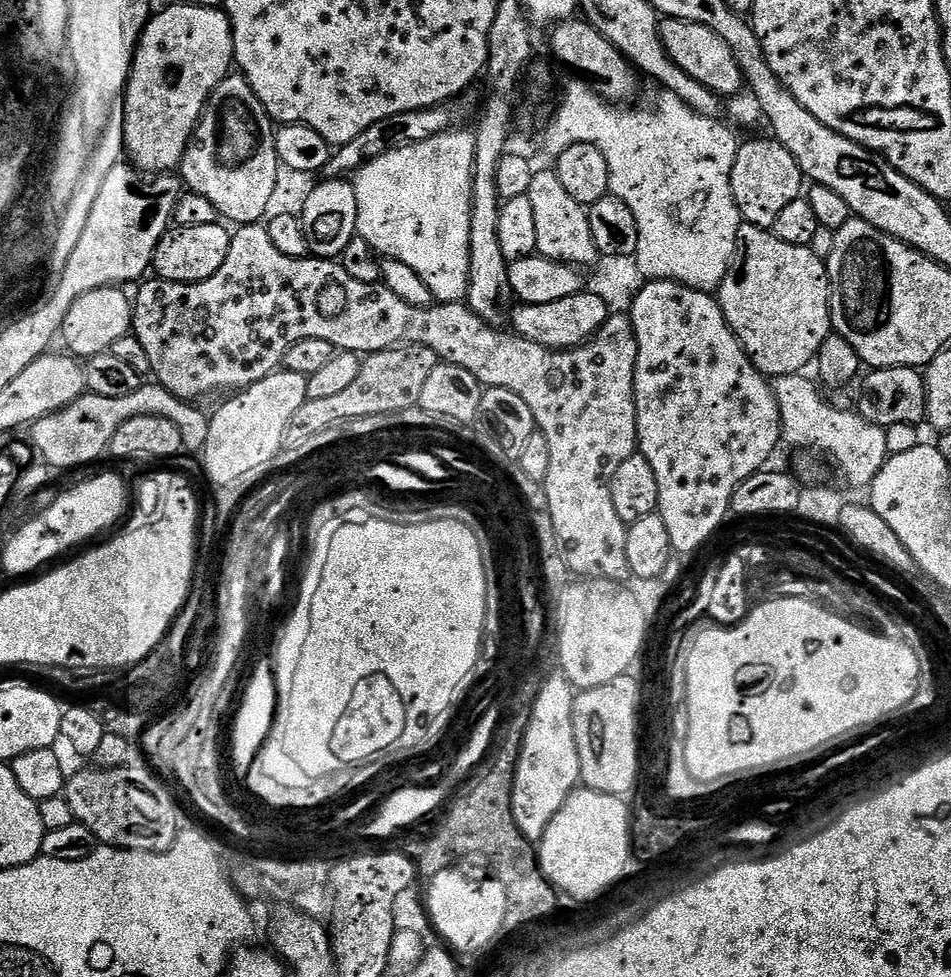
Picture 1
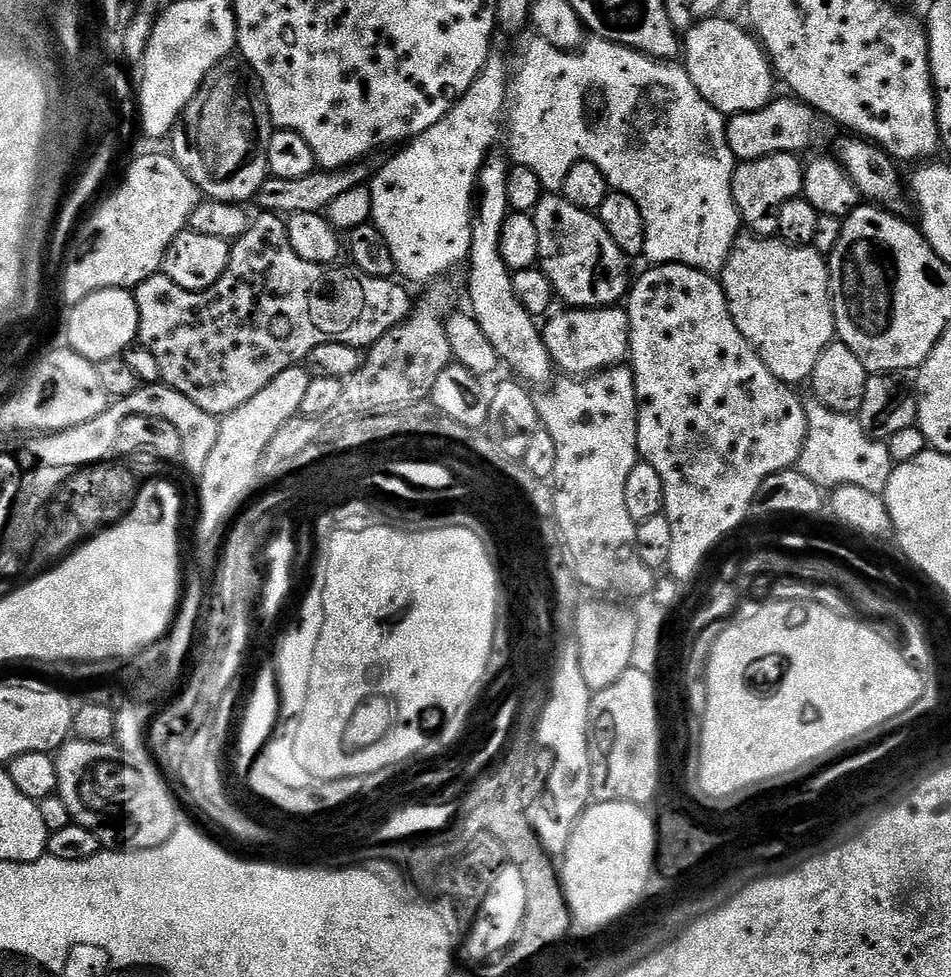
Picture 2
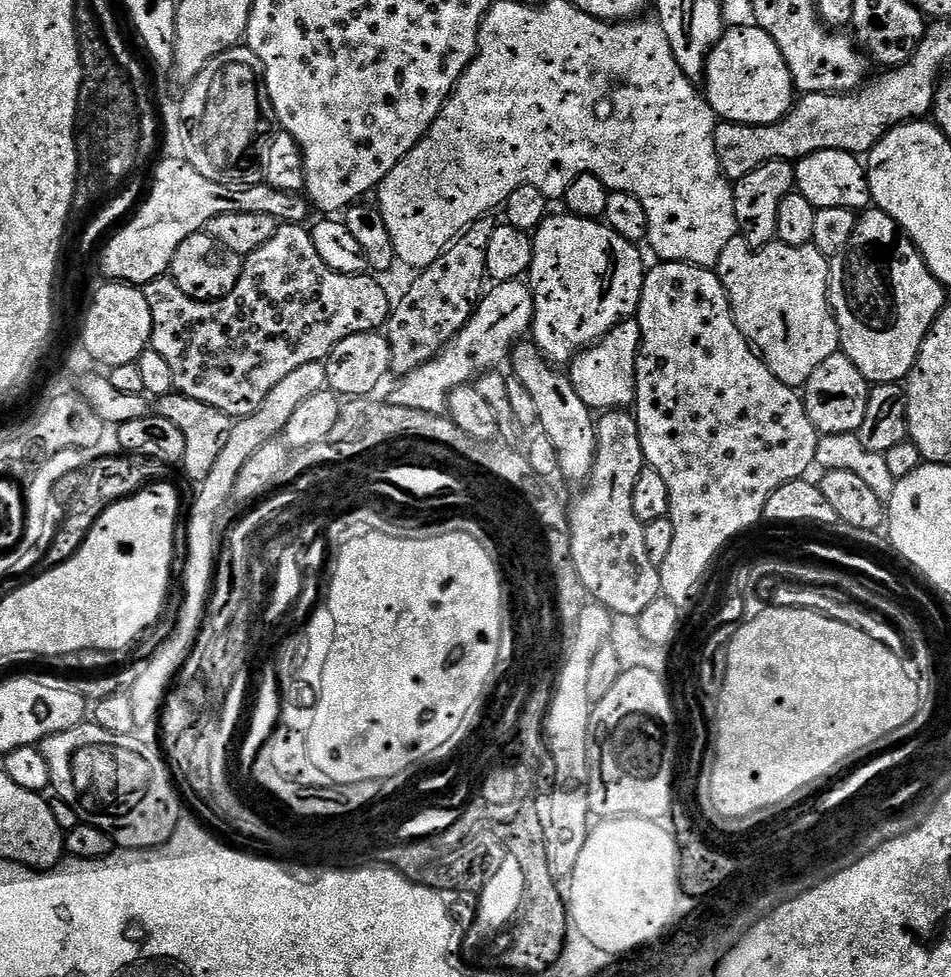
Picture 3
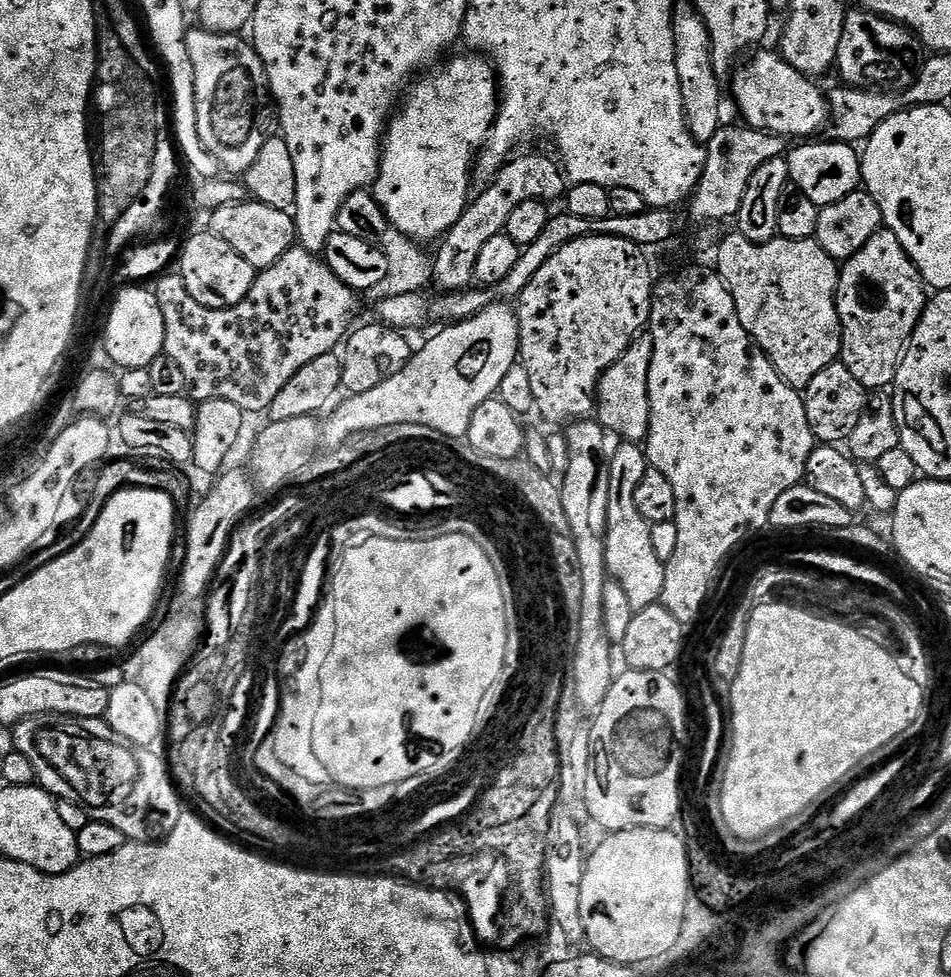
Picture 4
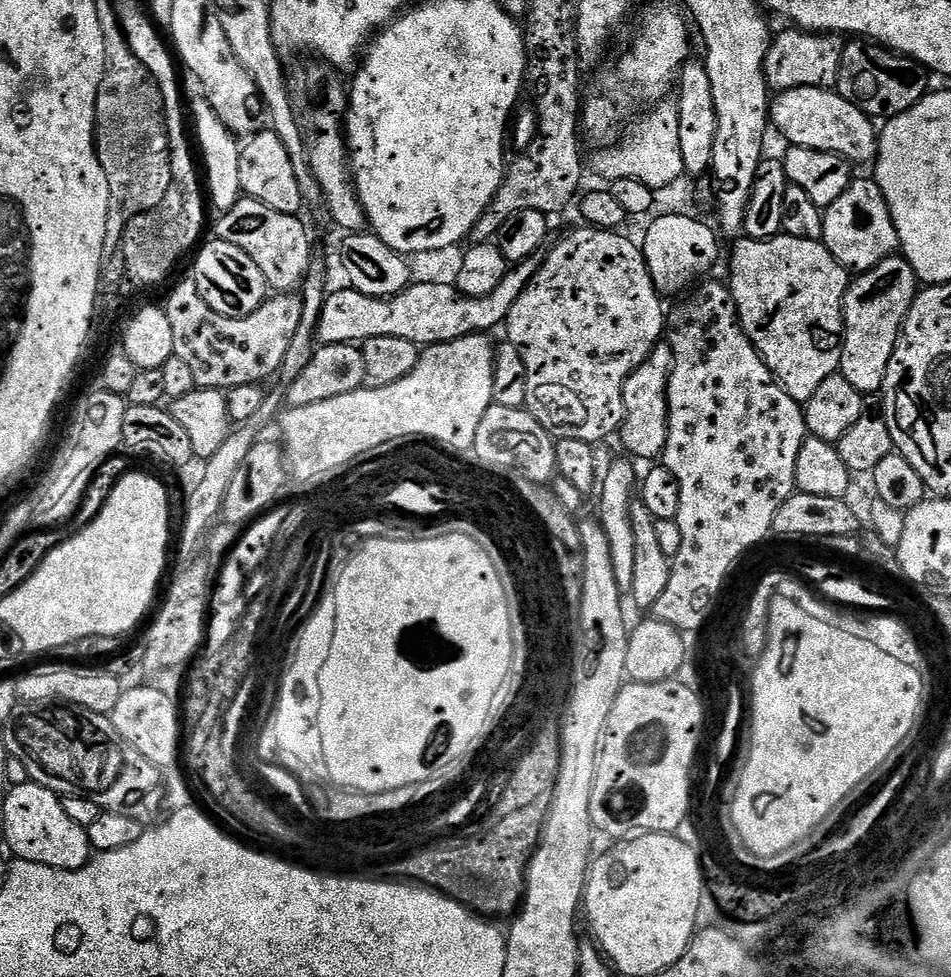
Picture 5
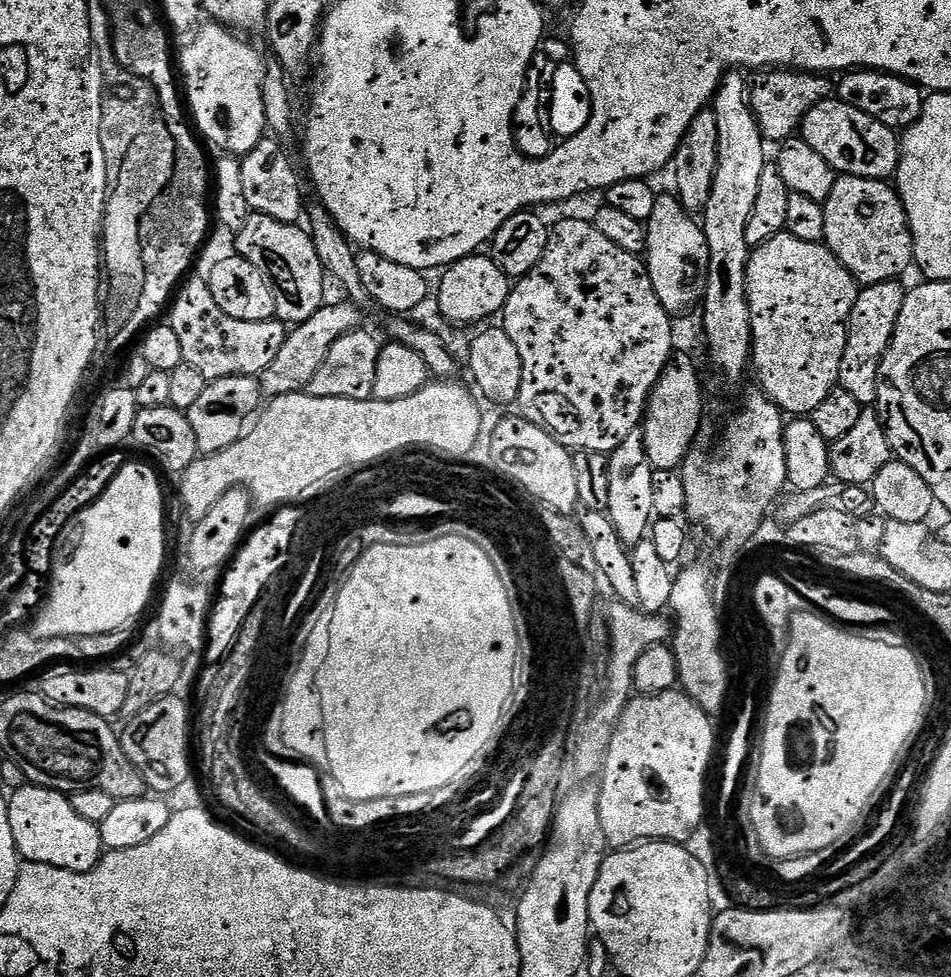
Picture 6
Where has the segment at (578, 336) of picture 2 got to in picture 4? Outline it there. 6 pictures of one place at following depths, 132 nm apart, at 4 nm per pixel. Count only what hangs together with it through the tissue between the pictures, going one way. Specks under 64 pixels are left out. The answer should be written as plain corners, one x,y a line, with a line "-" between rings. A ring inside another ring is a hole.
644,334
632,341
632,345
620,355
602,374
596,383
595,419
604,428
605,433
612,432
624,442
644,442
648,438
650,426
650,358
652,357
651,335

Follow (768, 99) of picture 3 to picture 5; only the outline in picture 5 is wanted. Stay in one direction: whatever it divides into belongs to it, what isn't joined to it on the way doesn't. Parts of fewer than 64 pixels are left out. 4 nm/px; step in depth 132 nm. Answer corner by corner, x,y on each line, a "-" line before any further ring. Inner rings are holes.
795,88
779,93
770,104
770,124
794,148
822,150
840,156
853,166
871,165
876,159
878,128
873,117
826,88

